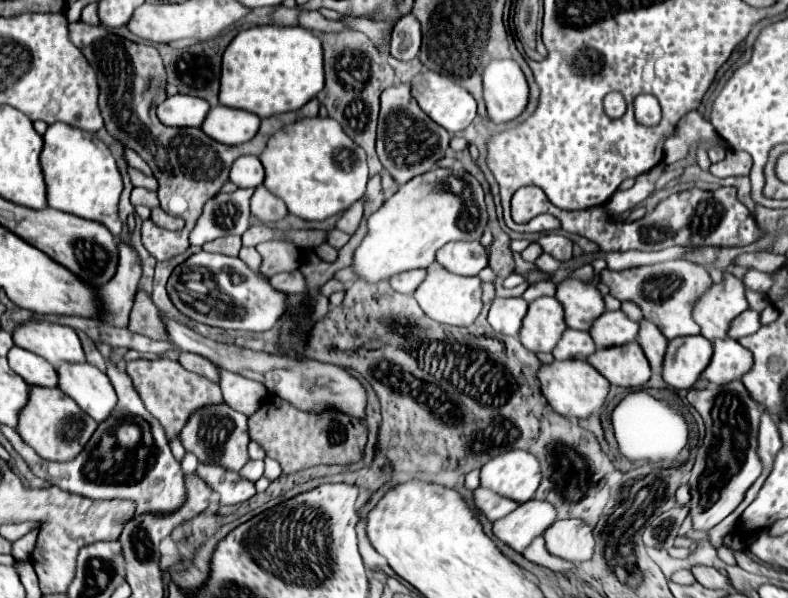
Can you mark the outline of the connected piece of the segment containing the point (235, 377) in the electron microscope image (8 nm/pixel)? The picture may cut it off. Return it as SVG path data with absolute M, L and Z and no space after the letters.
M218 367L218 373L220 373L220 389L224 393L226 405L230 405L236 411L242 411L244 415L252 415L262 405L262 399L268 395L262 383L252 381L240 373L222 367Z

